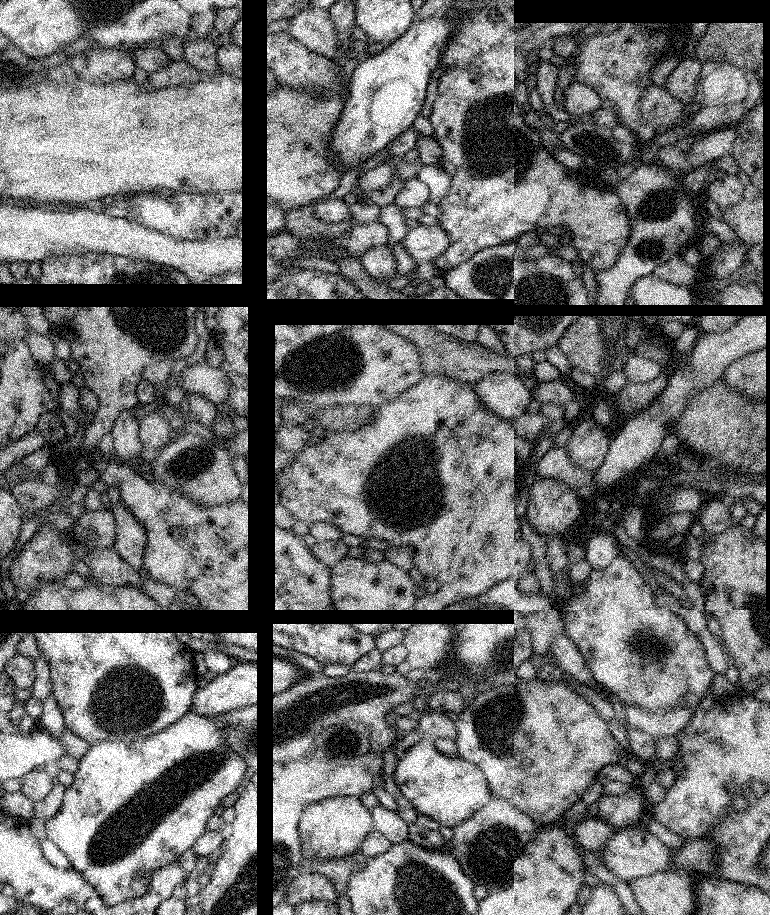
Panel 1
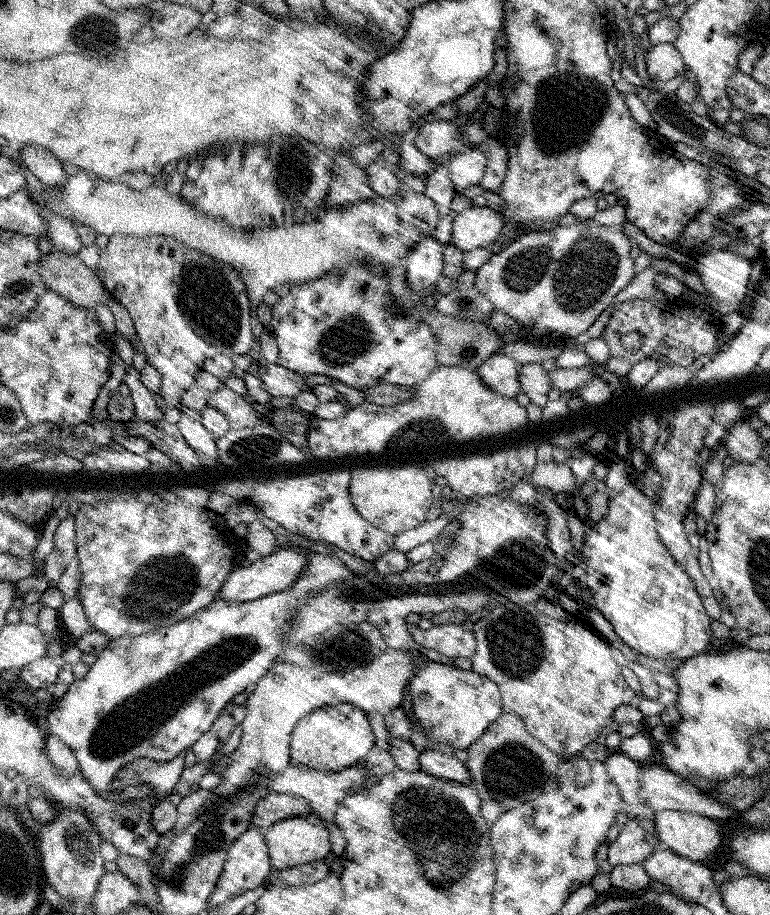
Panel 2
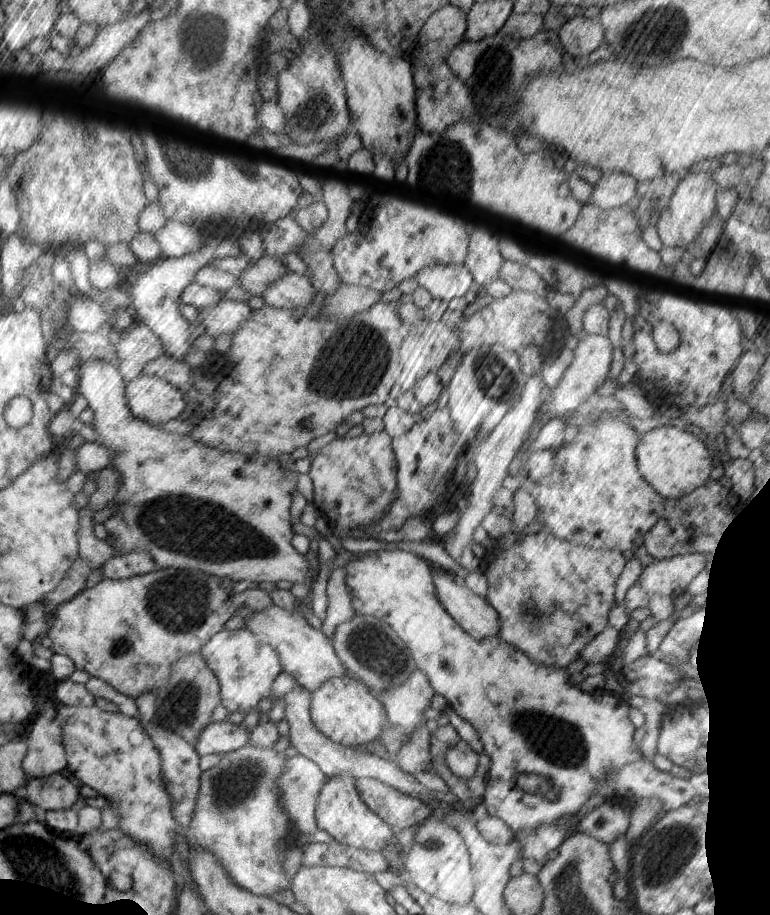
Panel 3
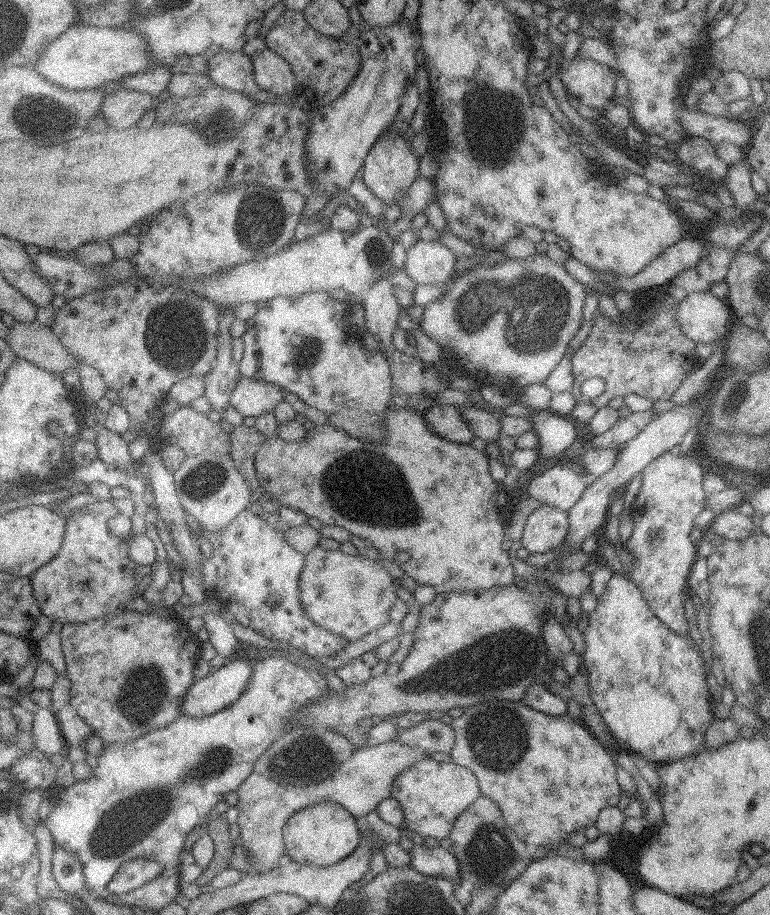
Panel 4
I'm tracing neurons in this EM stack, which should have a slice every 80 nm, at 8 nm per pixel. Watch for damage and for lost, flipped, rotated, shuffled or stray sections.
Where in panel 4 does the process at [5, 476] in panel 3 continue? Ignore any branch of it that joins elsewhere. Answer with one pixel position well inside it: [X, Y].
[670, 500]

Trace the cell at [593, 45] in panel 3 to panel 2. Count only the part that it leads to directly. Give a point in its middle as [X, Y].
[174, 22]

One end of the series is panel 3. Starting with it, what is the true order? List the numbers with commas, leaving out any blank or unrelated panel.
3, 4, 2, 1

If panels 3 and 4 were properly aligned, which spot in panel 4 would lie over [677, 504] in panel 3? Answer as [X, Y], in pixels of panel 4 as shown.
[13, 581]

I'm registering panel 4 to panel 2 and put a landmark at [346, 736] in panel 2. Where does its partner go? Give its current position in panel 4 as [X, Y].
[332, 837]

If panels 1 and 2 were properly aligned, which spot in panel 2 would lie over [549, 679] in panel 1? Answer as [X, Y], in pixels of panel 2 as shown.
[563, 610]

